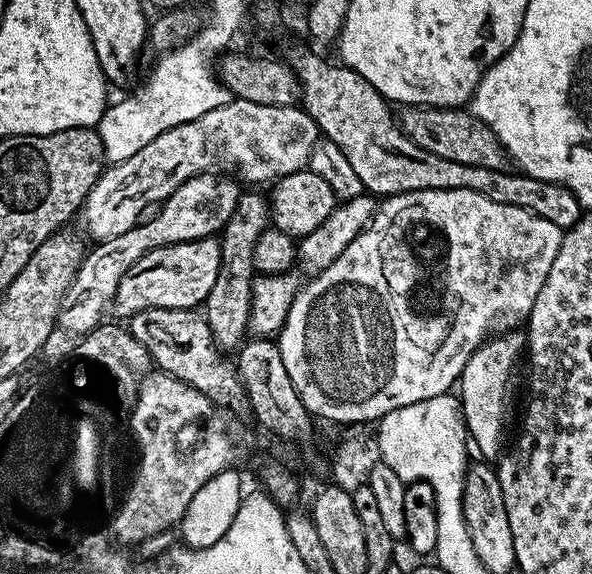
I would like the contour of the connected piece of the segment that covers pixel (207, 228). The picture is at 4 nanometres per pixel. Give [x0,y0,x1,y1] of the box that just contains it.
[57,173,241,337]

